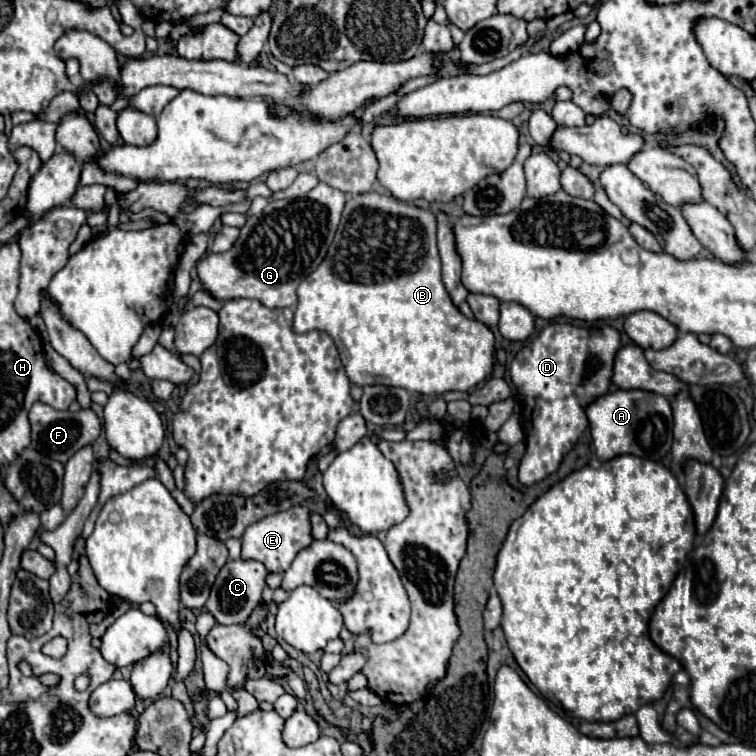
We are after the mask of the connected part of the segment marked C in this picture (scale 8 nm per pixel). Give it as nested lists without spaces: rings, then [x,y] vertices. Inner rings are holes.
[[[227,559],[227,563],[223,565],[223,569],[217,575],[217,581],[211,589],[211,597],[205,605],[205,609],[217,619],[217,623],[223,623],[223,625],[245,621],[261,599],[261,593],[265,587],[265,577],[267,577],[267,569],[259,561]]]

